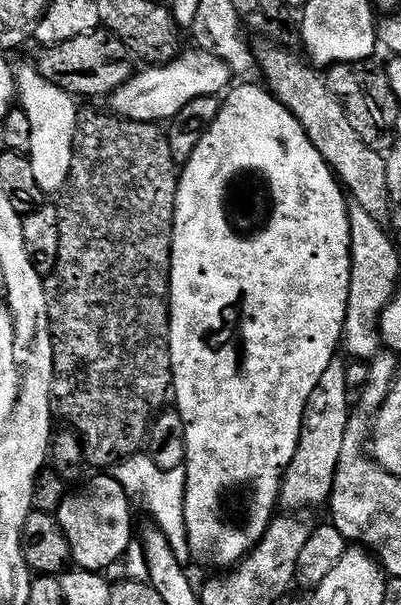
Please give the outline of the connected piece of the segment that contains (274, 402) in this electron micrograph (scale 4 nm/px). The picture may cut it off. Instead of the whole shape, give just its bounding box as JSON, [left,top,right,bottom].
[170,83,350,571]

